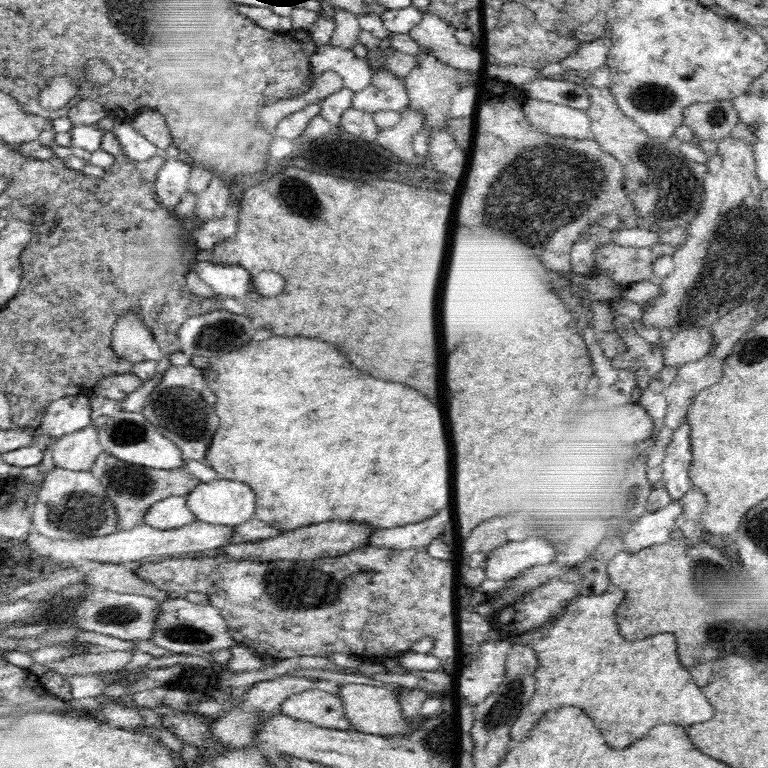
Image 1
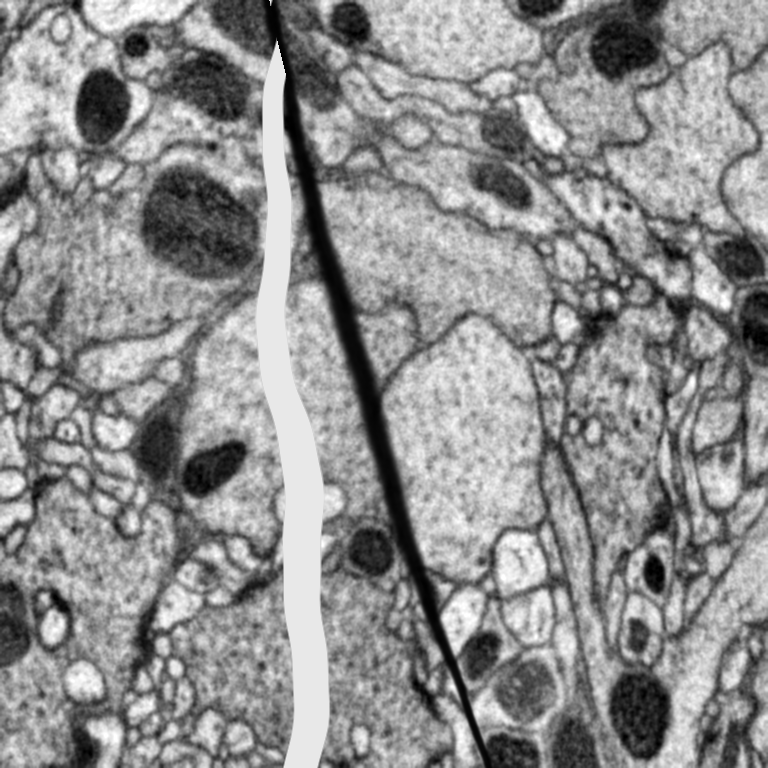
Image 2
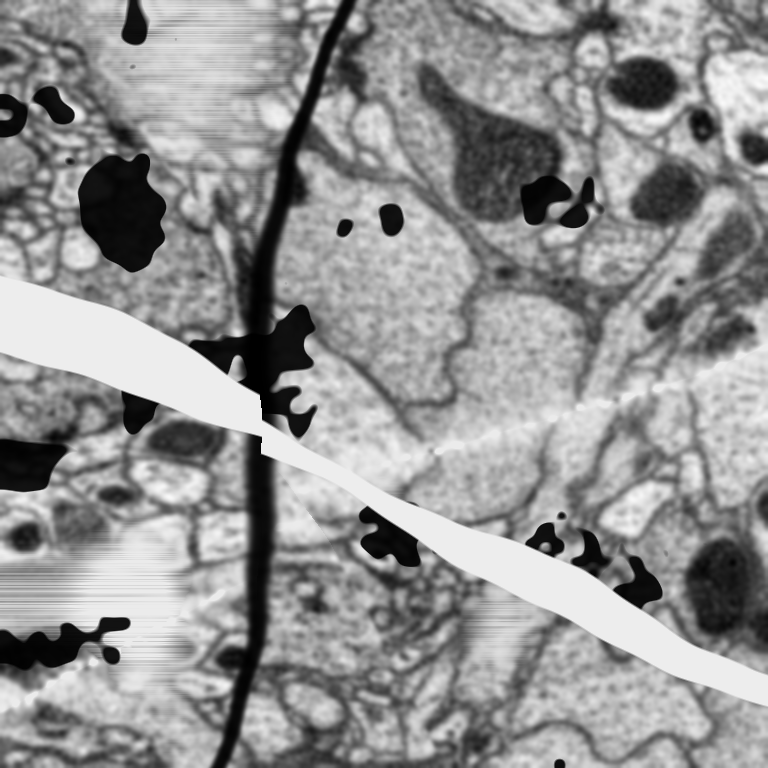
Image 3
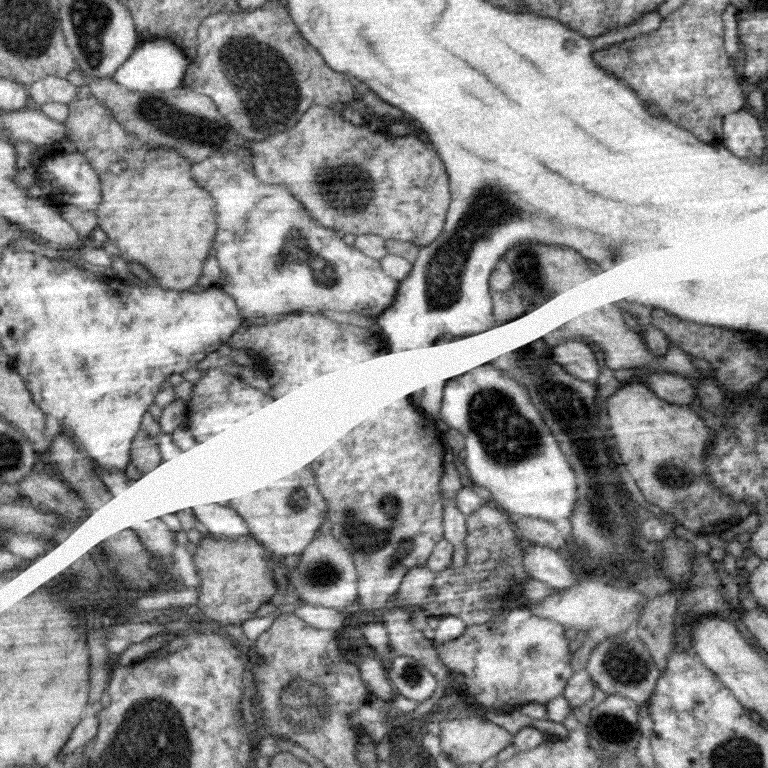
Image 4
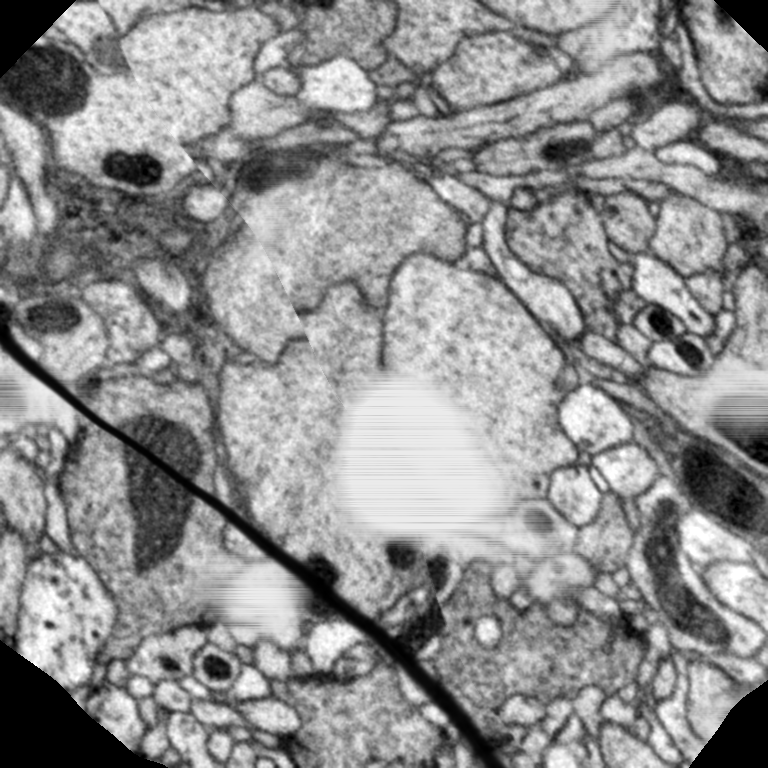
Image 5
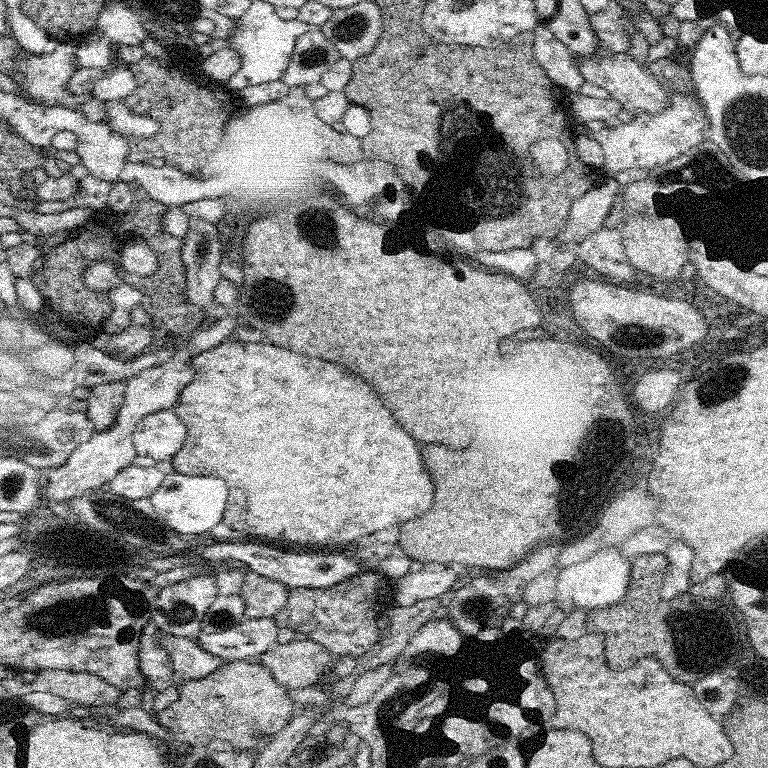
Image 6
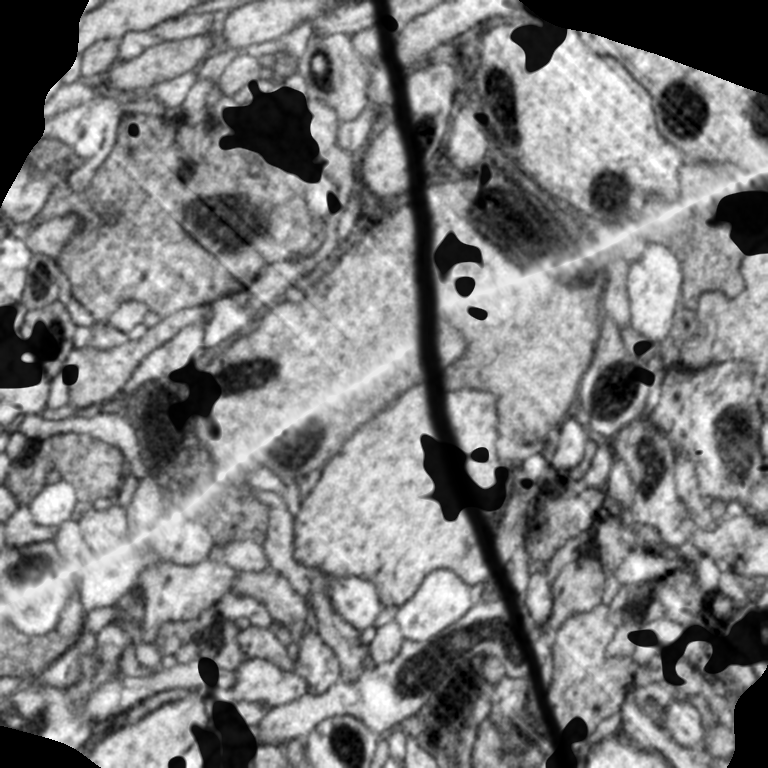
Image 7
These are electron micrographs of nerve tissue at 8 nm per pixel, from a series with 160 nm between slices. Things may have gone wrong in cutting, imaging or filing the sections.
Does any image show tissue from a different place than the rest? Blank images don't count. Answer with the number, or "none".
4

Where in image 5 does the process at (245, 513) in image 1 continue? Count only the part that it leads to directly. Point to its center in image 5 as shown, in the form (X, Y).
(593, 420)

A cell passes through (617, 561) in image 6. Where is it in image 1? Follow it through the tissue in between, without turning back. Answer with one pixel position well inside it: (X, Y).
(651, 529)

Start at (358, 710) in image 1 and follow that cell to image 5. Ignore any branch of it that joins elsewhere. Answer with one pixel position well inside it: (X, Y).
(628, 223)

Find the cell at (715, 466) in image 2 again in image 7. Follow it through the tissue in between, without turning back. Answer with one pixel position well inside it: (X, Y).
(588, 683)

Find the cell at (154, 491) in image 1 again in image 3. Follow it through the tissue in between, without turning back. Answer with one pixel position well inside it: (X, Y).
(103, 485)

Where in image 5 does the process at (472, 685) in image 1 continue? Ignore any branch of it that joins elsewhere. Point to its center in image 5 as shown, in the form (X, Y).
(633, 24)

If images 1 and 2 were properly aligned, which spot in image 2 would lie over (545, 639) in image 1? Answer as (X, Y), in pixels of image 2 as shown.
(646, 210)

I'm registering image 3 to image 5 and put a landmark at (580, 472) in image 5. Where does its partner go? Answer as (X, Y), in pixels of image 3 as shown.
(189, 494)

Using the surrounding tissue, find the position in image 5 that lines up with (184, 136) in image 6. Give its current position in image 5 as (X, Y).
(376, 699)

